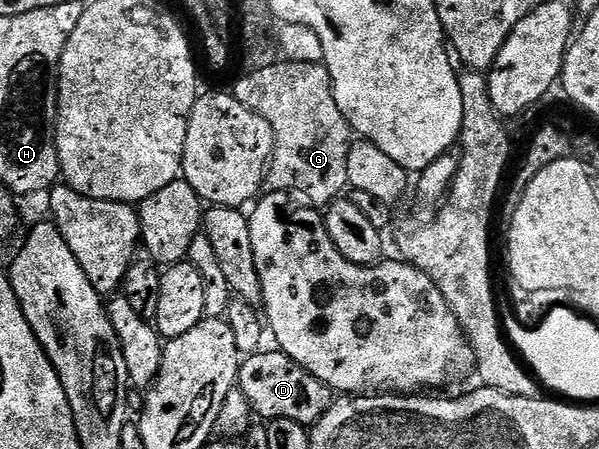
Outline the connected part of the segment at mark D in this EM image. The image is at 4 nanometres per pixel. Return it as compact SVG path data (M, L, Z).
M278 348L249 354L241 361L238 387L249 401L253 415L260 420L285 418L309 428L322 420L334 401L334 392L318 376L306 372Z

